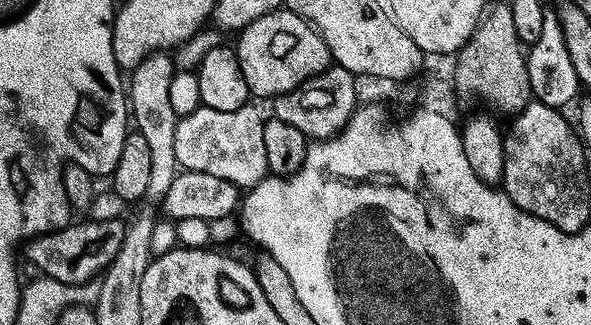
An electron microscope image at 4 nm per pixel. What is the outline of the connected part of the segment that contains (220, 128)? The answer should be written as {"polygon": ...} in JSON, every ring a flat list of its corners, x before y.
{"polygon":[[246,103,235,111,215,111,211,107,201,105,193,113,182,116,177,122,175,131,175,155,178,166,182,170,194,169,207,175,219,175,219,179,227,179,239,187,252,187,259,184,269,173,267,150,263,148,263,127,266,118,261,117,253,103]]}

